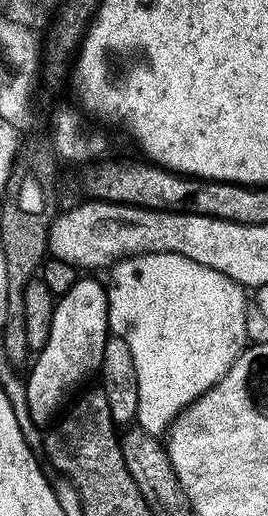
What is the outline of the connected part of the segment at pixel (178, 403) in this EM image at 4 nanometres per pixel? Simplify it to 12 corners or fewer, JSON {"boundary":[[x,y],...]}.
{"boundary":[[182,254],[113,265],[108,326],[163,437],[245,351],[245,289]]}

